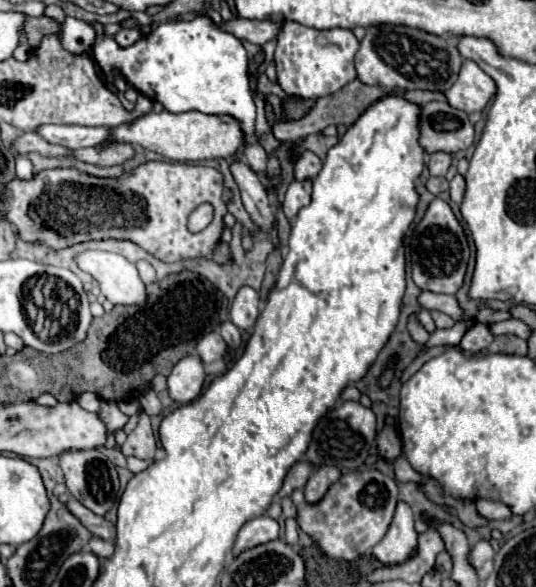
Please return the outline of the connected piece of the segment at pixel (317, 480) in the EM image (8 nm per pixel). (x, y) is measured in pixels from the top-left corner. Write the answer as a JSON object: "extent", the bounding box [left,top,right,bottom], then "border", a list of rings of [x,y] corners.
{"extent":[305,465,341,503],"border":[[[323,465],[323,467],[319,467],[319,469],[309,477],[309,483],[305,485],[305,501],[307,501],[307,503],[319,501],[319,499],[327,493],[329,485],[333,485],[339,477],[341,477],[341,469],[337,469],[337,467],[333,467],[333,465]]]}

